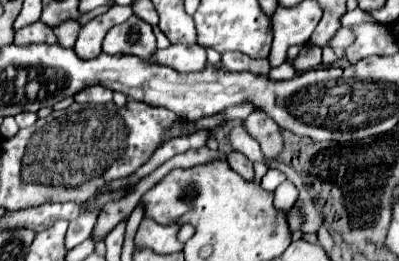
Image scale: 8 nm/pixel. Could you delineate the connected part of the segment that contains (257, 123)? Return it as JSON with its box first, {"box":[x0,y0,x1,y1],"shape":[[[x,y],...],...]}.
{"box":[246,111,282,159],"shape":[[[252,111],[250,117],[246,119],[246,131],[258,139],[262,153],[268,159],[276,159],[278,153],[282,151],[282,137],[278,133],[278,125],[264,113],[264,111]]]}

